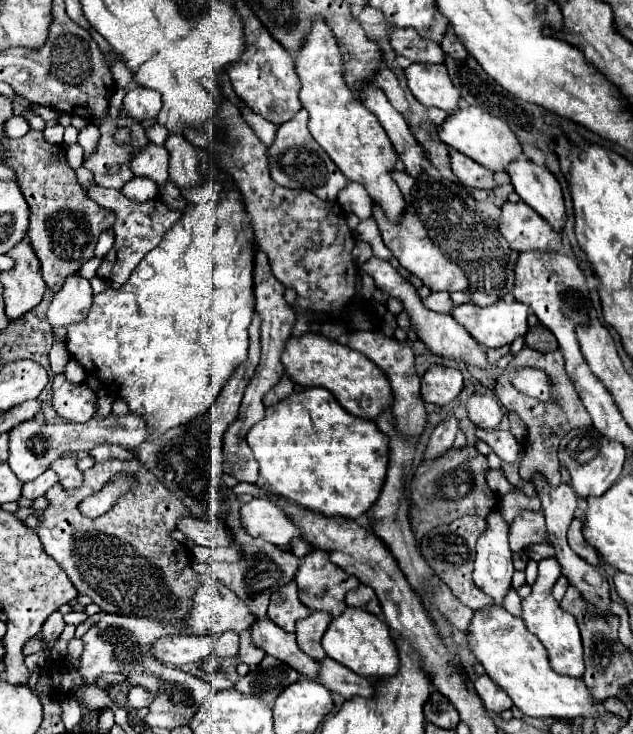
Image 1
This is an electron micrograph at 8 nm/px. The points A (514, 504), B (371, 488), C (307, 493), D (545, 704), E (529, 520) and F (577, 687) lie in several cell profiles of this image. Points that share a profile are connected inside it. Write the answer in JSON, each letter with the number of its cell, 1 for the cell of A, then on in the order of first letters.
{"A":1,"B":2,"C":2,"D":3,"E":4,"F":3}

